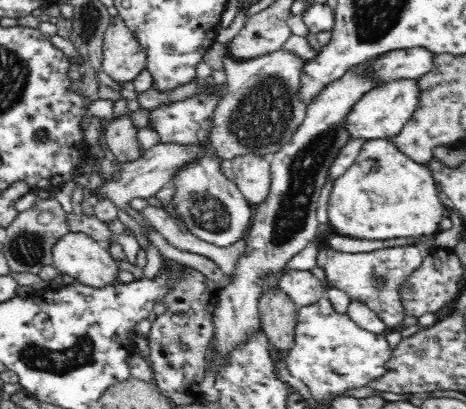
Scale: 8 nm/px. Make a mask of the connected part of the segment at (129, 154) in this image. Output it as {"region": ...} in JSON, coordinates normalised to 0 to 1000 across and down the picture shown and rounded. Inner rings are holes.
{"region":[[[258,279],[253,289],[240,291],[225,318],[225,347],[245,381],[258,396],[283,396],[296,391],[305,372],[305,352],[296,342],[296,313],[279,284]]]}

